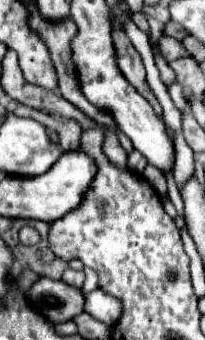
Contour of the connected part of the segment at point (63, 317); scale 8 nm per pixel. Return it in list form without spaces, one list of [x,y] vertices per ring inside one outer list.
[[[41,277],[27,295],[35,309],[51,323],[65,323],[83,313],[85,307],[85,293],[81,289],[73,289],[65,281],[53,281],[47,277]]]

